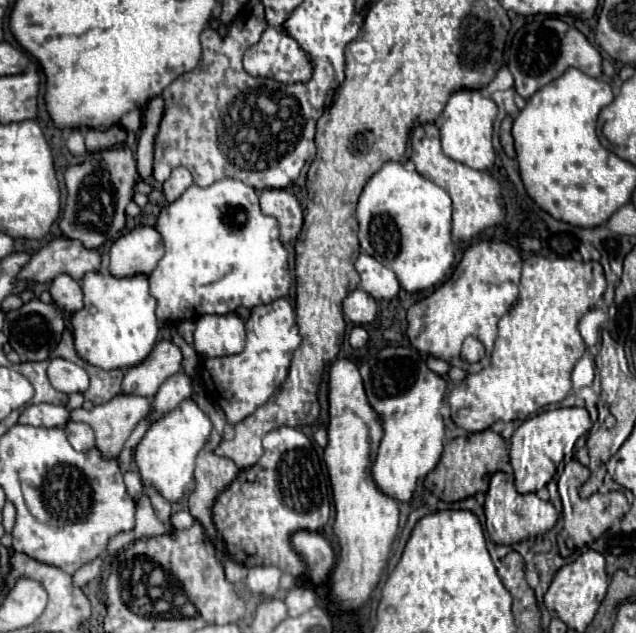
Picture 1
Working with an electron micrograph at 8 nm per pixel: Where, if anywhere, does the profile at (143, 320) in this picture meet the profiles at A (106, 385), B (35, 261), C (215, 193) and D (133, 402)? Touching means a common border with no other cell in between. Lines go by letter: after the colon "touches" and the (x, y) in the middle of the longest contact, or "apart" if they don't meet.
A: touches (104, 368)
B: touches (89, 272)
C: touches (155, 300)
D: apart

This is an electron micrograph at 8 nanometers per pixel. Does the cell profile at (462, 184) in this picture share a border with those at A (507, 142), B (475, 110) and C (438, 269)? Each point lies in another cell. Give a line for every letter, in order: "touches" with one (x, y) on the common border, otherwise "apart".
A: apart
B: touches (455, 159)
C: touches (441, 188)

